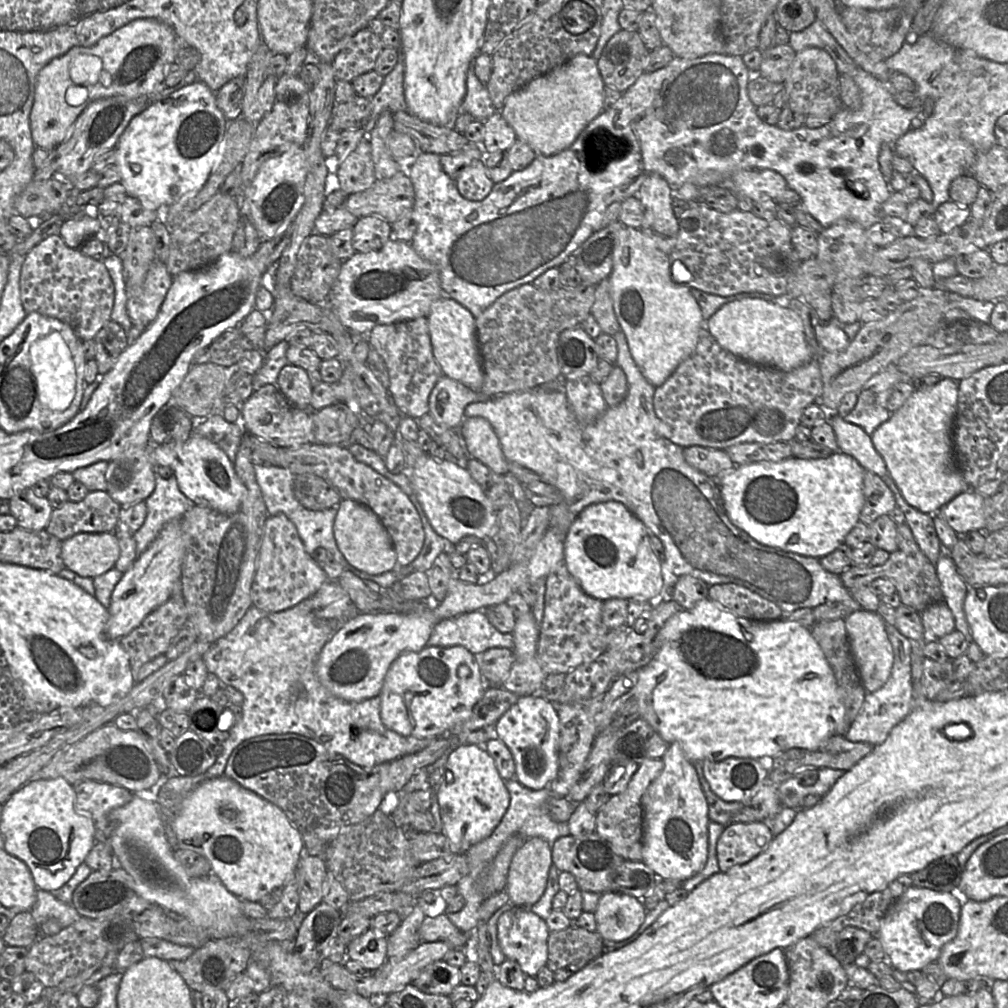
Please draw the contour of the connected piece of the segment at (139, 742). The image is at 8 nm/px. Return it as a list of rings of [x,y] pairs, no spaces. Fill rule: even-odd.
[[[113,722],[87,734],[81,740],[59,750],[31,779],[63,777],[70,784],[91,779],[124,787],[131,792],[148,791],[160,782],[157,764],[137,730],[121,730]]]

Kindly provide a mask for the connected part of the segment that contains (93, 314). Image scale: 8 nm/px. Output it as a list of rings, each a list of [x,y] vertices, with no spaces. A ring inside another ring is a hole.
[[[53,234],[35,245],[26,255],[21,266],[20,272],[20,299],[25,312],[38,312],[44,316],[56,318],[67,323],[81,340],[94,339],[96,333],[102,326],[110,320],[111,311],[114,303],[114,284],[112,278],[102,260],[97,260],[84,255],[79,248],[71,248],[66,245],[60,234]]]

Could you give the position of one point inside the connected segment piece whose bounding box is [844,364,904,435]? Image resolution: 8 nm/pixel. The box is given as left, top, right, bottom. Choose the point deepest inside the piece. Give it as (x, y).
(871, 410)

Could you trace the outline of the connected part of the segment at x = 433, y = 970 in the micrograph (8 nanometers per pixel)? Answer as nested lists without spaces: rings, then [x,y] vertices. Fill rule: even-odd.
[[[438,960],[426,966],[412,982],[427,994],[449,995],[460,982],[460,969]]]

